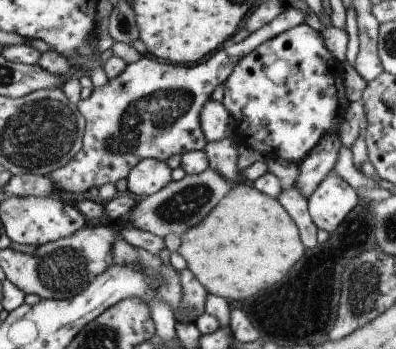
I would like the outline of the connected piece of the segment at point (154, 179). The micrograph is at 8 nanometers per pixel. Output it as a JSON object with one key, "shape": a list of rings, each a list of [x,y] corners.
{"shape":[[[157,158],[144,159],[128,175],[127,189],[133,195],[153,195],[173,181],[171,170],[166,162]]]}

